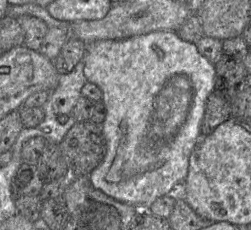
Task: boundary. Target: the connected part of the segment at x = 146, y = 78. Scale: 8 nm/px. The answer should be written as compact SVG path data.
M156 30L126 39L88 44L83 57L84 75L102 91L106 116L101 130L106 140L103 161L88 175L89 183L107 196L146 209L159 197L181 195L189 157L201 139L201 122L207 98L215 91L215 64L203 56L196 43L183 40L176 30Z

